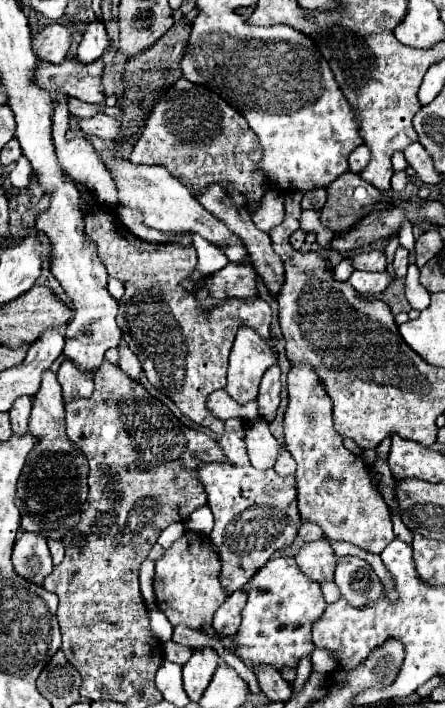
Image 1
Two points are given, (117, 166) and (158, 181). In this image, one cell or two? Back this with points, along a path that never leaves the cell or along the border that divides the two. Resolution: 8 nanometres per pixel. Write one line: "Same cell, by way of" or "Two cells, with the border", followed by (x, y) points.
Same cell, by way of (155, 179)

